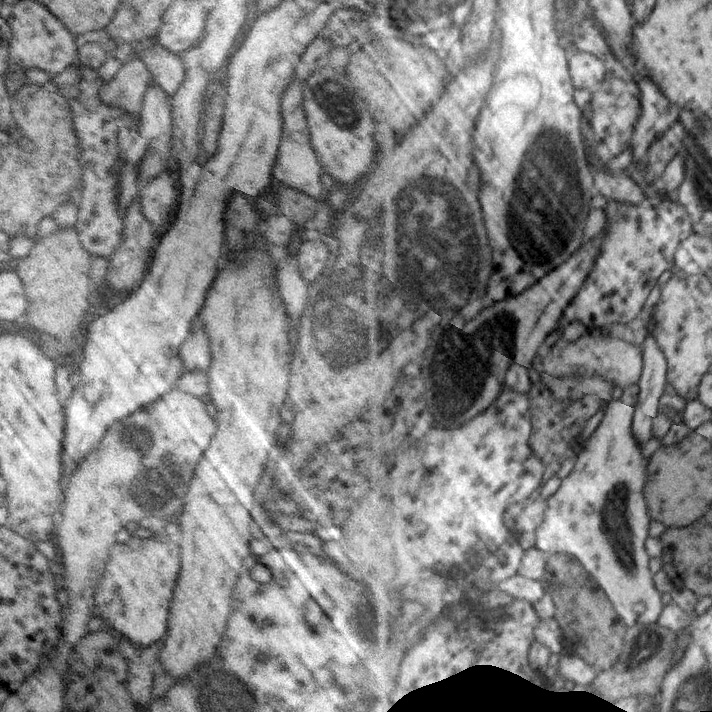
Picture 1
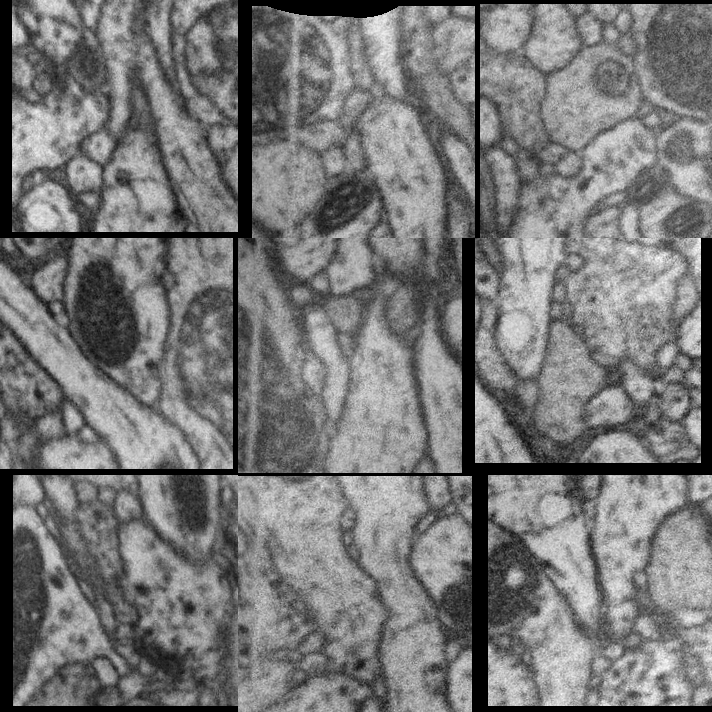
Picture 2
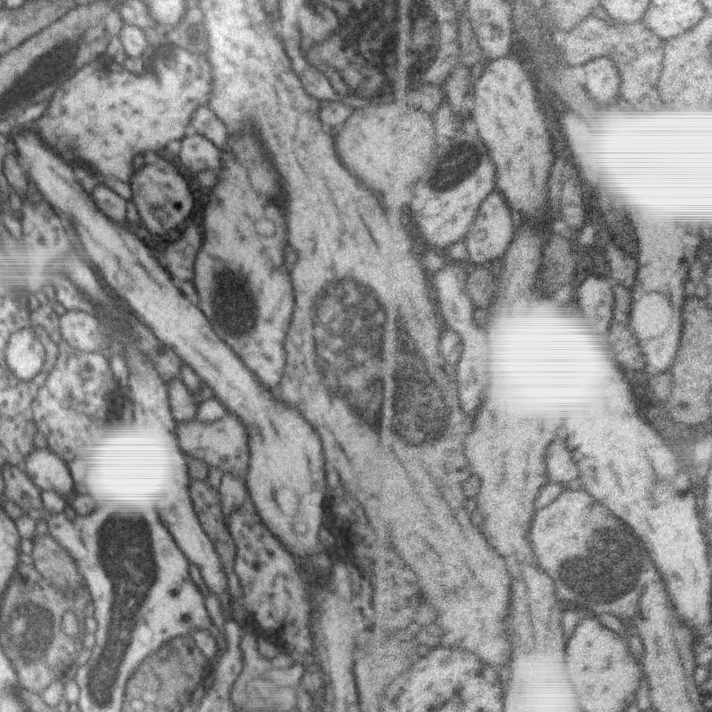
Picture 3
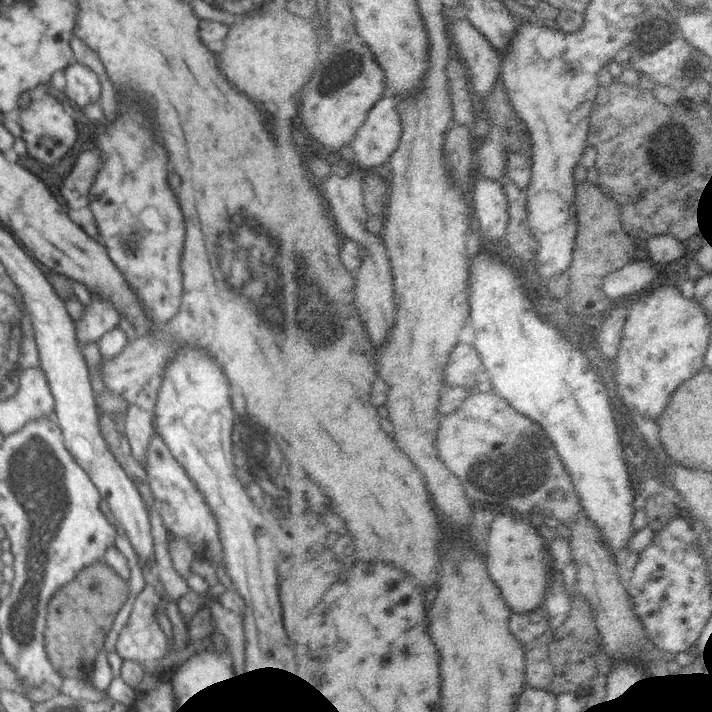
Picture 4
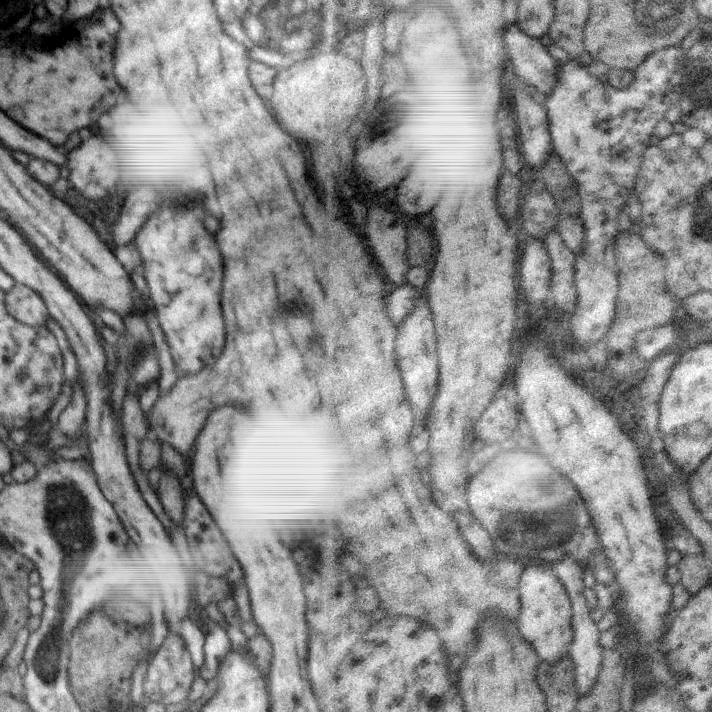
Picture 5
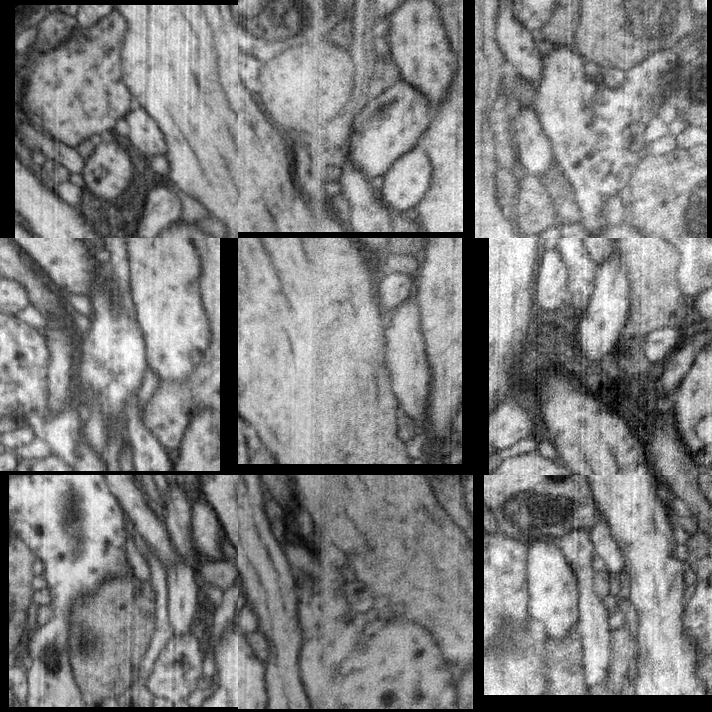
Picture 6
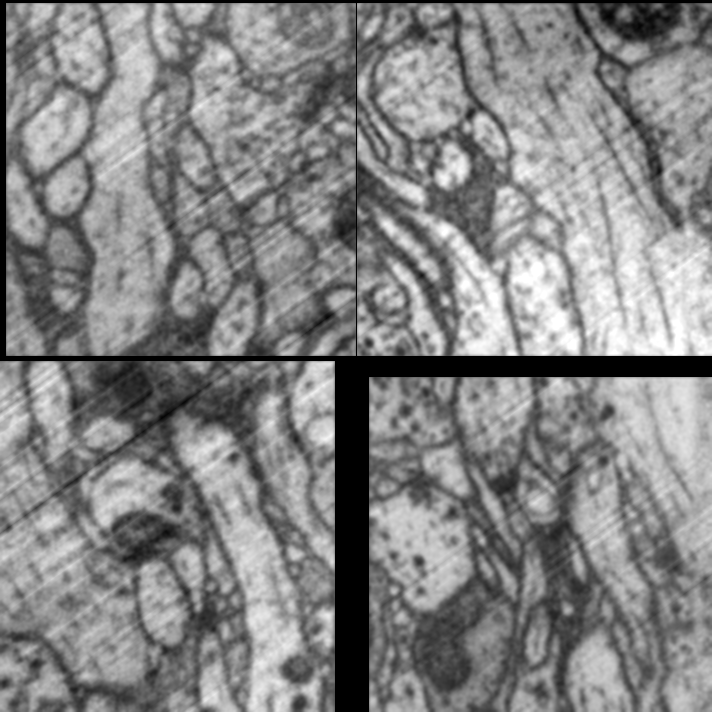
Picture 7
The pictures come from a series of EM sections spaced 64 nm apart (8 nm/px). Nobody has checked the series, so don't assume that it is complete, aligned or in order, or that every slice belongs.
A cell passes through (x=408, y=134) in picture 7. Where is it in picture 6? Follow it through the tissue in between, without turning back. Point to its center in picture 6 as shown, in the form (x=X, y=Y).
(x=77, y=91)

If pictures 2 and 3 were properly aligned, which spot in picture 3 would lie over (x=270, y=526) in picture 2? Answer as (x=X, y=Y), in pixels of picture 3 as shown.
(x=394, y=497)

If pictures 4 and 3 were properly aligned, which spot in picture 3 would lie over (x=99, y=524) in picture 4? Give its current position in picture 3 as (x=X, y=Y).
(x=181, y=594)

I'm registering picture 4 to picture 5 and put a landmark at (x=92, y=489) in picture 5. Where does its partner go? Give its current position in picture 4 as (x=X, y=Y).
(x=57, y=450)

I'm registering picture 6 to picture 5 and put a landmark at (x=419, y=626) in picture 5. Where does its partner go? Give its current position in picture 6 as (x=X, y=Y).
(x=416, y=622)

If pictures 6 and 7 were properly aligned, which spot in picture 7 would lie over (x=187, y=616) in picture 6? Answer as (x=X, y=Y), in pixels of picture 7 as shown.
(x=547, y=643)

